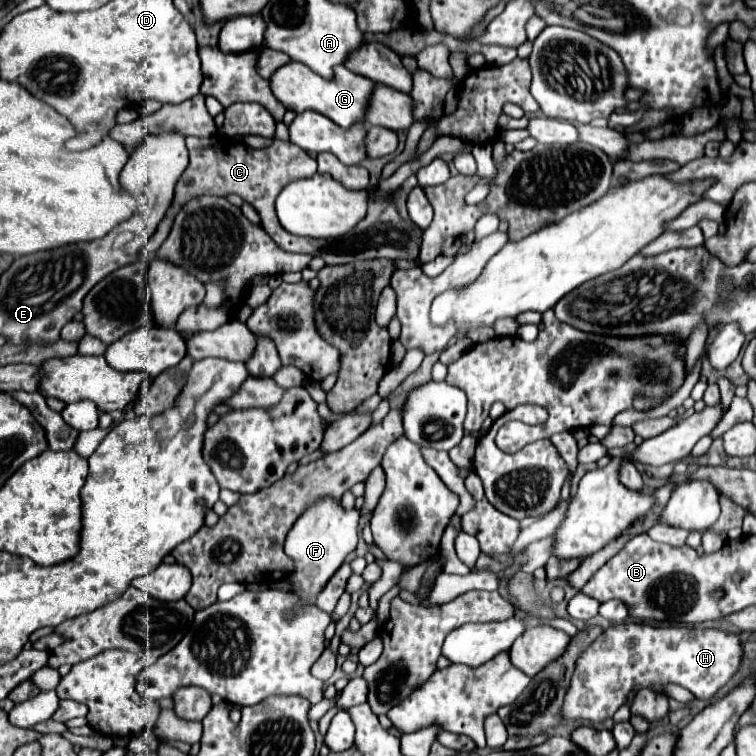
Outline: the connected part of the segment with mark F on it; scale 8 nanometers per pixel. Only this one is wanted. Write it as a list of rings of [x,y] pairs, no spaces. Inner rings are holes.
[[[322,497],[316,499],[312,505],[304,509],[304,513],[298,517],[298,521],[292,525],[284,551],[288,557],[294,559],[296,569],[290,573],[292,589],[296,595],[302,597],[306,603],[314,603],[314,597],[320,593],[320,589],[328,583],[328,579],[338,571],[342,561],[348,553],[352,553],[358,545],[358,511],[356,509],[344,509],[342,503],[334,497]]]

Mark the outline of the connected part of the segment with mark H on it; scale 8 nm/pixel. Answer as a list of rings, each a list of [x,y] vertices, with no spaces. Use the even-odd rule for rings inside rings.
[[[640,623],[612,625],[578,659],[562,715],[566,719],[598,723],[618,711],[630,689],[650,687],[662,691],[664,683],[678,683],[692,691],[694,697],[710,699],[734,675],[740,657],[740,639],[720,629],[652,627]]]

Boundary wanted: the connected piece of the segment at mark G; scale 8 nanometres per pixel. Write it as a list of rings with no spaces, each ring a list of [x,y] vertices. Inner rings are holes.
[[[292,61],[286,67],[280,67],[270,77],[272,93],[276,95],[276,99],[280,99],[280,103],[284,103],[286,109],[290,109],[294,113],[302,113],[306,109],[312,109],[316,113],[326,115],[328,119],[332,119],[340,127],[348,129],[354,123],[360,123],[366,119],[366,113],[370,107],[370,95],[376,85],[370,79],[356,75],[346,67],[336,67],[334,73],[336,73],[334,79],[322,79],[314,71],[310,71],[310,67],[306,67],[304,63]]]

